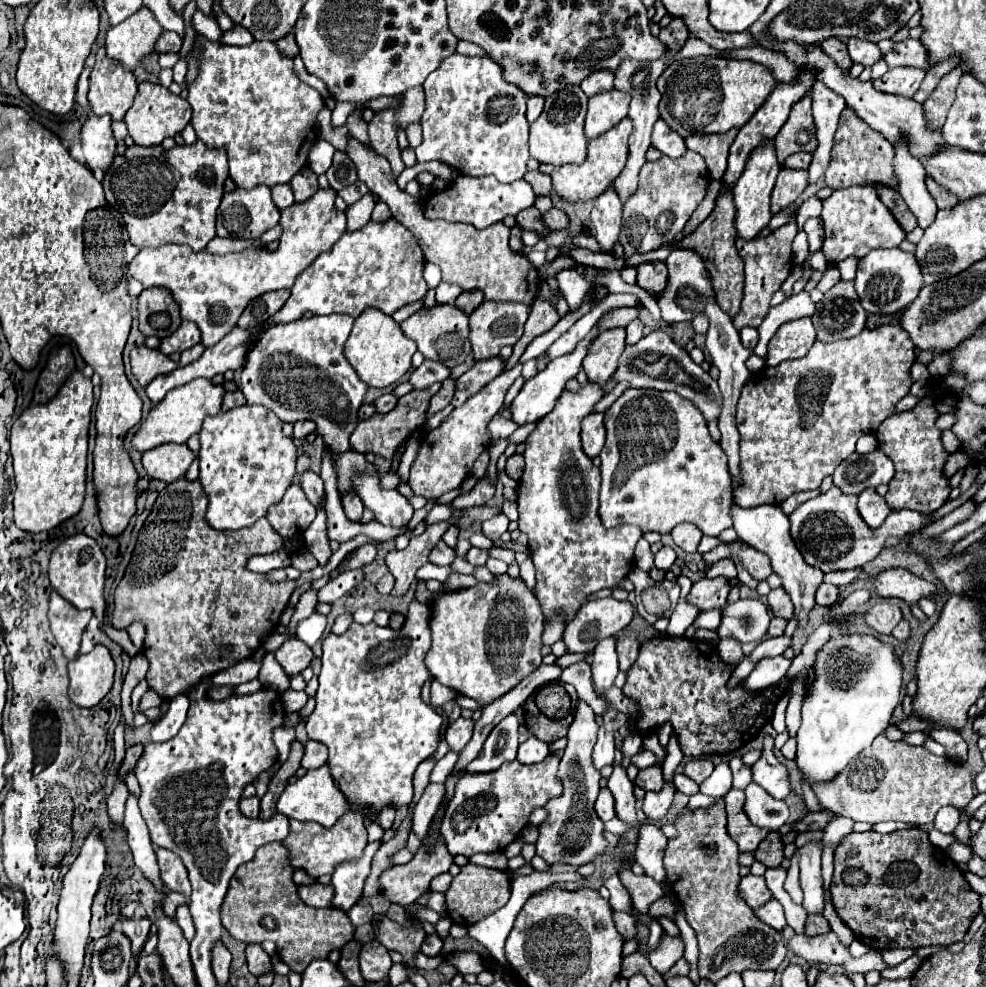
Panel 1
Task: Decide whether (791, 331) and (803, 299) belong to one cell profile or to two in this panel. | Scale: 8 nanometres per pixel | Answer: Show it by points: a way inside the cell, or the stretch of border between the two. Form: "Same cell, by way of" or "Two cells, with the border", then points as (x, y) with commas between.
Two cells, with the border (765, 357), (767, 356), (770, 340), (782, 324), (792, 320), (799, 320), (800, 318), (811, 318)

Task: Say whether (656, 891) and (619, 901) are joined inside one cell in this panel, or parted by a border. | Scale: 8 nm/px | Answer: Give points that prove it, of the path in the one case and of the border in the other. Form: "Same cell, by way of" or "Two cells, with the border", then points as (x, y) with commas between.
Two cells, with the border (618, 875), (619, 878), (621, 878), (622, 884), (627, 886), (630, 891), (630, 897), (632, 899), (633, 907)

